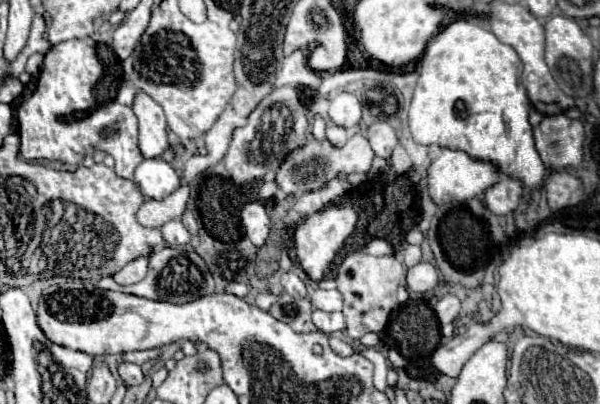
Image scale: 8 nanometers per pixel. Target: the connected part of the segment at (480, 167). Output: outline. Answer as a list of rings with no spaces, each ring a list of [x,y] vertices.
[[[443,149],[443,153],[429,165],[427,173],[427,187],[429,187],[429,197],[435,205],[447,203],[447,201],[467,201],[471,197],[481,195],[487,187],[491,187],[499,179],[499,171],[485,161],[475,161],[463,151],[453,151],[453,149]]]

